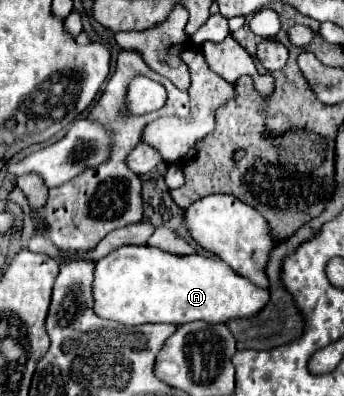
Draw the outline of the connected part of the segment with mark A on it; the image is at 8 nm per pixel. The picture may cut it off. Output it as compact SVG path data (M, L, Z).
M120 246L102 260L96 262L94 274L94 312L102 318L122 322L126 326L138 326L148 322L188 324L196 320L204 322L228 322L236 318L256 316L270 300L270 290L258 288L244 276L236 274L224 260L206 256L174 256L152 246Z

